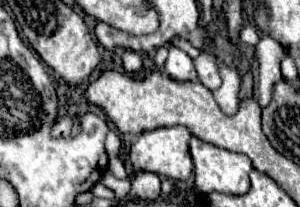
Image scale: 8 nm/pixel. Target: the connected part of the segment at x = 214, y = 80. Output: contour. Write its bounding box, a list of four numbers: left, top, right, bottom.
[194,52,222,90]

